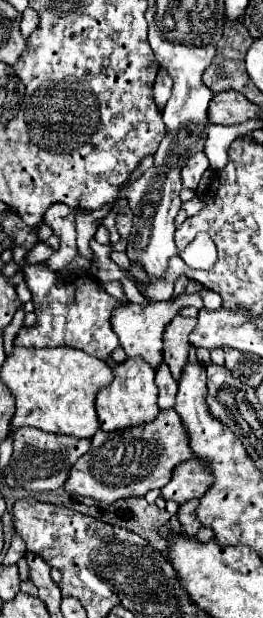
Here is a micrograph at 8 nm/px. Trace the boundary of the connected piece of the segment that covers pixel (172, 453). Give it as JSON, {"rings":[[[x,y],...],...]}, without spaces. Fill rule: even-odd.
{"rings":[[[175,409],[159,411],[159,417],[145,425],[135,425],[119,431],[97,431],[91,437],[91,449],[73,465],[65,491],[87,495],[97,501],[113,503],[123,497],[143,497],[151,489],[163,489],[169,483],[173,469],[193,459],[195,453],[189,445],[187,429]]]}

